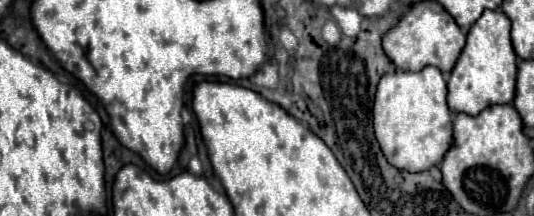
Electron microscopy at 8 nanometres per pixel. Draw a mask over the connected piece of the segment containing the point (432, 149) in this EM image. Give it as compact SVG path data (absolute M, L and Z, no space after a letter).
M424 67L422 71L416 71L416 73L396 69L394 73L382 75L374 97L372 125L374 125L374 135L380 143L380 149L390 165L412 173L438 165L444 153L452 145L452 115L446 103L446 81L442 77L442 71L438 71L436 67Z

